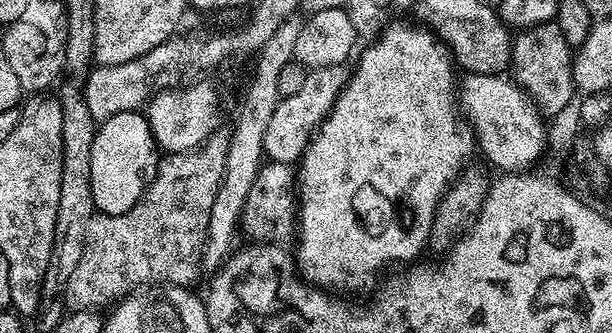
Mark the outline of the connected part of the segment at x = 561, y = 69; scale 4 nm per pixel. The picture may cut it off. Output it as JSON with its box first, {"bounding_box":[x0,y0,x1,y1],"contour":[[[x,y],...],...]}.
{"bounding_box":[510,21,577,117],"contour":[[[555,21],[538,23],[535,27],[520,30],[514,36],[511,45],[510,74],[514,82],[527,92],[527,96],[535,102],[535,106],[544,116],[550,117],[561,113],[561,109],[565,109],[565,105],[569,105],[576,98],[577,88],[573,75],[572,56],[573,49],[566,43],[565,36]]]}

